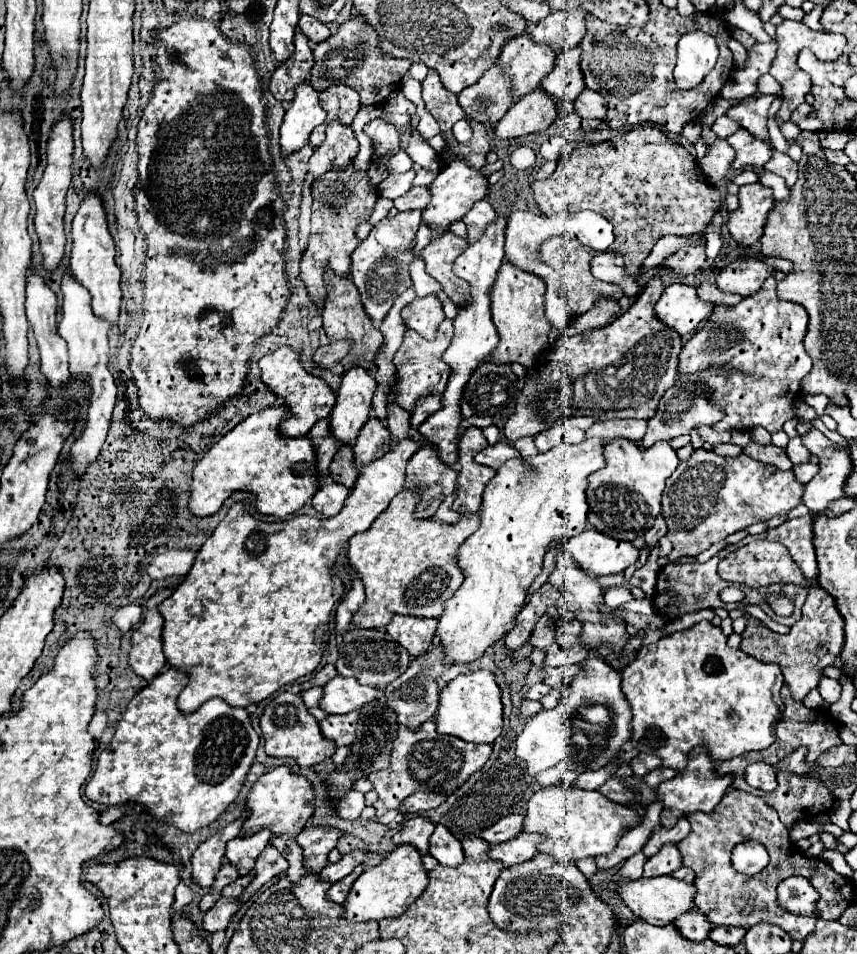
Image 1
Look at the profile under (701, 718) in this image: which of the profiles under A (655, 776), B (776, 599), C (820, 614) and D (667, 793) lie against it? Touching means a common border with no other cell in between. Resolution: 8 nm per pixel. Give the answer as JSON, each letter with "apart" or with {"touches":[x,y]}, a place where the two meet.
{"A":{"touches":[669,768]},"B":"apart","C":{"touches":[765,662]},"D":{"touches":[689,753]}}

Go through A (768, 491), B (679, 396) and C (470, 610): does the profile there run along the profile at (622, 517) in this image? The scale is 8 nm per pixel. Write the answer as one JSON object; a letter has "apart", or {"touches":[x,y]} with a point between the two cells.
{"A":{"touches":[664,487]},"B":{"touches":[650,446]},"C":{"touches":[588,484]}}

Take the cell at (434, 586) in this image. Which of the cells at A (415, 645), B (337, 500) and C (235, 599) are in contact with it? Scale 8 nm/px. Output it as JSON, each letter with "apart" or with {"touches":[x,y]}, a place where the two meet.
{"A":{"touches":[411,615]},"B":"apart","C":{"touches":[364,530]}}

